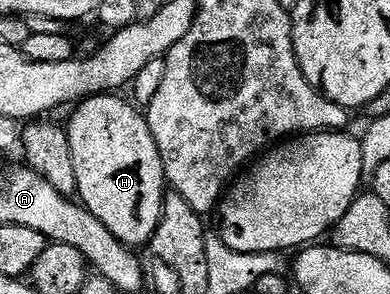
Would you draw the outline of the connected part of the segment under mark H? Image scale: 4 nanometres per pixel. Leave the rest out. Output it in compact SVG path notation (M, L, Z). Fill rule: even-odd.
M121 95L84 98L74 108L78 109L67 124L67 132L75 159L76 196L80 204L111 231L116 241L130 247L145 247L160 225L167 182L146 114L126 101Z

